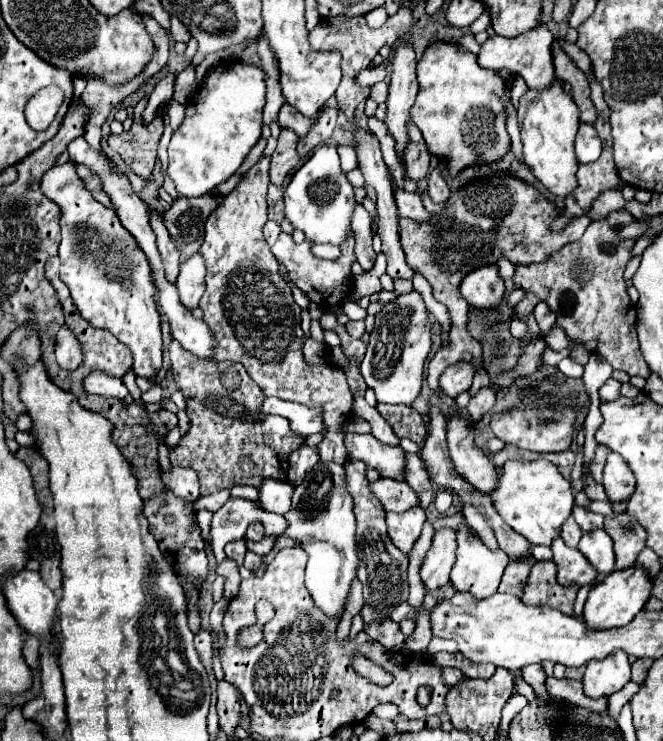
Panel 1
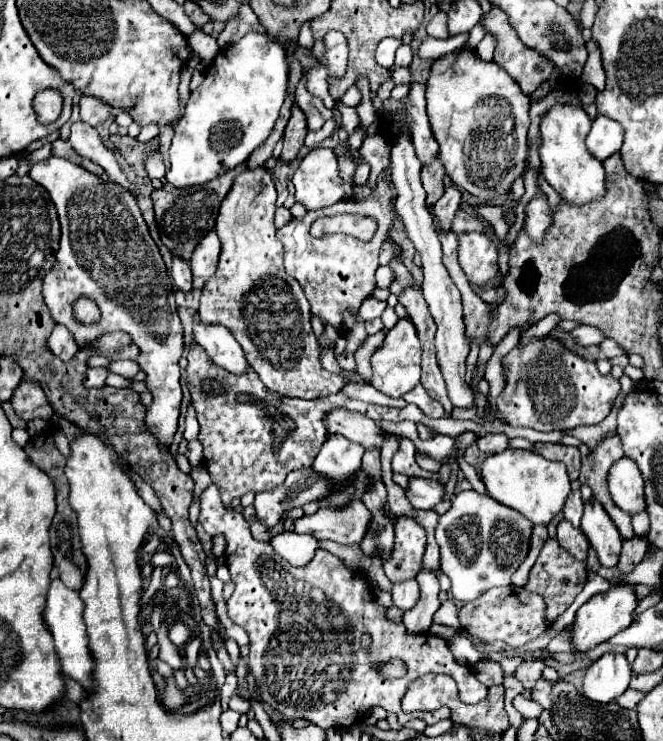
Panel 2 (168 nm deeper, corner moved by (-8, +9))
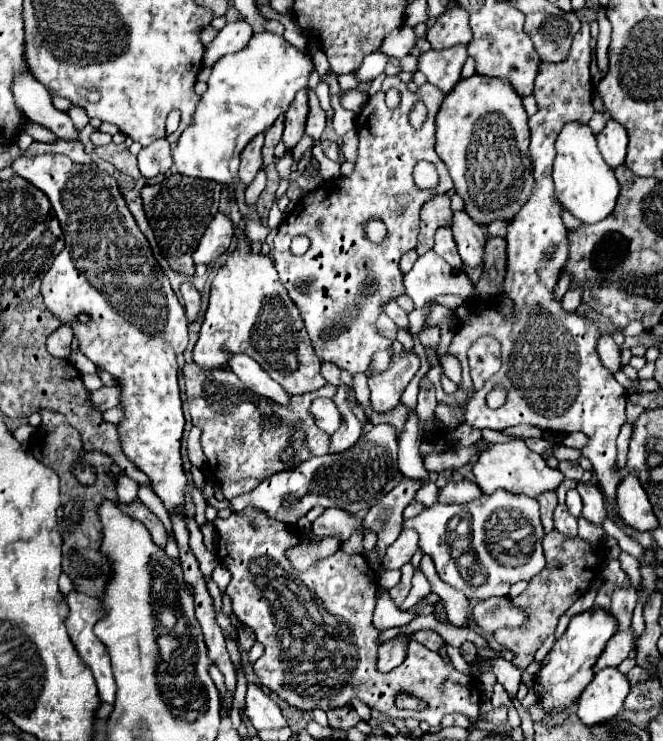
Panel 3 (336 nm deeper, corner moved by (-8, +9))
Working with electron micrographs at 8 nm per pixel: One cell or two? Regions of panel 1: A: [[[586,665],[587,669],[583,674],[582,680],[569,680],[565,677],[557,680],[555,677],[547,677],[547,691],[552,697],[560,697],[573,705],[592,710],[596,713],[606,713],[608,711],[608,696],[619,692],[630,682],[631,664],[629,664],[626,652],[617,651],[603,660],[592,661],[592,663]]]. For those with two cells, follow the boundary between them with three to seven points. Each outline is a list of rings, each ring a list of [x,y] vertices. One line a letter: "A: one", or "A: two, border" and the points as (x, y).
A: two, border (580, 680), (581, 691), (585, 696), (592, 699), (607, 697)

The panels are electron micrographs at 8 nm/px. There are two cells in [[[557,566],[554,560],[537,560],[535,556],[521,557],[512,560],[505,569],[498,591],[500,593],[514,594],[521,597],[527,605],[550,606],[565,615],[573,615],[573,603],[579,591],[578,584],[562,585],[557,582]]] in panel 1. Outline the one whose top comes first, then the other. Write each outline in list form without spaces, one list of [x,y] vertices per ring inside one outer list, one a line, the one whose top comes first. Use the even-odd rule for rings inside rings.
[[[533,555],[512,560],[504,571],[498,591],[500,593],[509,593],[521,597],[525,582],[535,562],[536,559]]]
[[[537,560],[525,582],[521,601],[527,605],[550,606],[558,612],[572,616],[573,603],[580,586],[559,584],[557,574],[554,560]]]

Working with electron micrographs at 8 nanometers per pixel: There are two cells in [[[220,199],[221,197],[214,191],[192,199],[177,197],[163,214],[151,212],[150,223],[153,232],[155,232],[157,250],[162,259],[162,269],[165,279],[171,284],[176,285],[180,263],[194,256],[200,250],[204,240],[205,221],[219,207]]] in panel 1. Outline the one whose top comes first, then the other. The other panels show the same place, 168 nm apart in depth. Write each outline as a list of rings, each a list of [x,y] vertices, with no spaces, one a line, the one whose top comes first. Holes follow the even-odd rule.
[[[214,191],[192,199],[177,197],[170,204],[170,208],[162,214],[162,223],[166,226],[166,231],[169,232],[170,240],[178,247],[180,263],[194,256],[200,250],[204,240],[205,221],[219,207],[220,199],[221,197]]]
[[[151,212],[150,223],[155,232],[157,250],[162,259],[162,269],[165,279],[176,285],[180,271],[180,253],[178,247],[170,240],[169,232],[162,223],[162,214]]]

